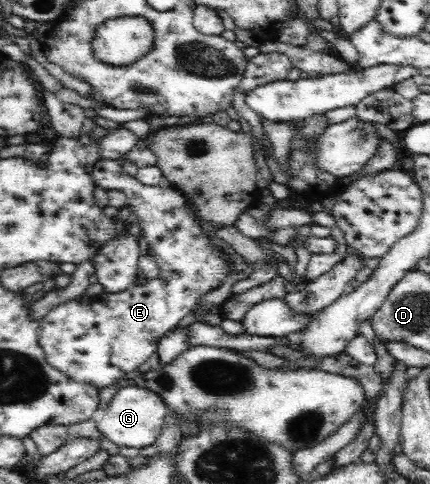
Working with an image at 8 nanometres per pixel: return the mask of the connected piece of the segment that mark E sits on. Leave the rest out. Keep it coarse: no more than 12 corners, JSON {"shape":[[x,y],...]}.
{"shape":[[143,186],[119,189],[156,279],[83,294],[38,322],[45,362],[97,392],[157,352],[229,269],[185,195]]}

